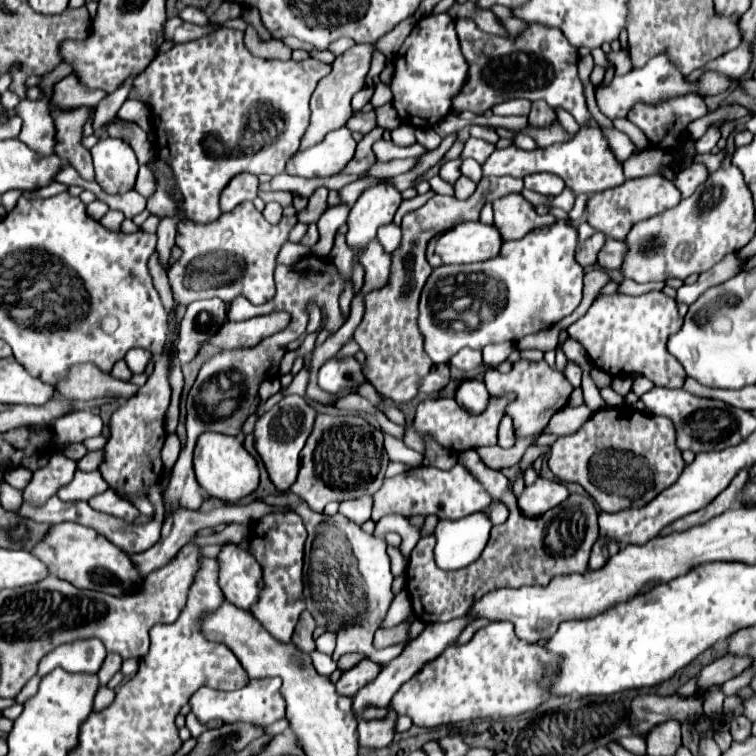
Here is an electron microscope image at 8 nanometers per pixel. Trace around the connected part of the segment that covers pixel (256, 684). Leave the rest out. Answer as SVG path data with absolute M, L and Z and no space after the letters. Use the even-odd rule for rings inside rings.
M262 678L262 680L250 680L246 688L234 690L234 692L222 692L222 690L212 690L212 688L200 688L192 698L190 698L192 712L202 720L224 720L224 722L248 722L256 726L270 726L276 720L284 718L286 714L286 704L284 698L278 692L278 678Z

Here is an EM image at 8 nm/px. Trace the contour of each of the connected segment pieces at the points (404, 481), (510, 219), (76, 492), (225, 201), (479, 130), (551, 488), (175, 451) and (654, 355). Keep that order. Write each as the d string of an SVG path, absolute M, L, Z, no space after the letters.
M460 462L446 472L438 470L438 468L418 466L396 478L384 480L382 488L374 494L372 520L378 522L382 516L388 516L388 514L398 514L404 518L436 514L438 518L458 520L458 518L484 510L490 502L492 499L486 488Z
M520 194L502 196L502 212L494 212L494 226L502 232L502 240L518 240L538 226L554 224L554 216L536 214L534 206Z
M76 470L74 480L58 490L58 498L60 500L90 500L96 494L106 492L110 486L106 484L106 480L102 478L102 474L96 472L82 472Z
M238 174L222 190L220 208L222 208L222 212L230 212L238 204L242 204L246 200L254 200L256 196L258 196L258 176L254 176L254 174Z
M472 124L472 128L470 128L470 136L474 136L474 138L482 138L482 140L486 140L486 142L490 142L490 144L496 144L496 142L498 142L496 132L494 132L492 128L488 128L488 126Z
M540 476L532 486L524 488L518 498L518 508L520 512L524 512L524 516L542 516L546 510L564 502L568 494L570 492L560 482Z
M170 434L166 440L164 440L164 446L162 446L162 462L164 462L164 470L170 470L174 466L174 462L178 460L178 454L180 454L180 442L178 442L178 436L176 434Z
M646 292L640 296L624 296L624 294L612 294L612 296L600 296L594 300L590 310L576 320L572 326L568 326L570 338L578 340L584 350L590 356L592 366L604 370L610 376L632 376L642 374L648 380L654 382L654 386L662 388L682 388L682 380L686 380L686 372L682 372L682 366L670 352L666 350L666 340L670 334L678 332L682 328L682 316L678 314L676 300L666 296L664 292Z

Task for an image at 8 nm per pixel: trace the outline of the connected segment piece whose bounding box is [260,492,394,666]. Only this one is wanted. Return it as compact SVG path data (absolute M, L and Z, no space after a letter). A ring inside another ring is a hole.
M292 492L278 494L278 496L262 496L260 500L266 502L268 506L290 508L290 512L296 512L306 524L308 538L306 538L306 562L304 562L304 598L306 598L306 608L316 618L318 626L328 626L330 630L338 632L338 642L332 660L338 662L338 658L346 652L362 652L370 660L382 666L390 662L392 660L390 648L376 650L372 646L374 632L382 624L388 606L394 598L392 594L394 576L390 572L386 540L366 534L358 524L350 522L342 514L326 516L326 514L312 512ZM338 538L346 538L344 544Z

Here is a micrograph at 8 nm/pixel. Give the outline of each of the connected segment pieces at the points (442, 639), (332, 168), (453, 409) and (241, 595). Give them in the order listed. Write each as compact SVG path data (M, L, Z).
M464 616L464 618L456 618L456 620L452 620L452 622L444 622L444 624L442 624L442 622L428 624L428 626L424 628L424 632L422 632L414 642L410 642L398 658L394 658L388 666L384 666L384 670L378 674L378 678L376 678L372 684L364 686L364 688L356 694L356 698L354 698L354 712L358 714L360 710L368 708L368 704L370 704L370 706L376 706L376 708L386 708L388 702L390 702L390 698L396 694L396 690L398 690L404 682L408 682L426 662L434 660L434 658L440 656L448 646L452 646L452 644L458 640L460 632L462 632L468 624L470 624L470 622L466 620L466 616Z
M344 126L326 134L320 144L292 156L286 164L286 172L302 178L332 176L346 168L346 164L354 156L354 150L356 140L352 137L352 132Z
M490 396L490 402L486 406L486 412L472 416L468 412L464 412L455 398L435 398L426 399L420 402L416 408L416 418L414 424L410 428L406 428L406 438L404 444L422 452L424 450L424 442L422 436L430 434L434 436L446 450L466 450L472 446L494 446L496 444L496 430L498 430L498 422L502 420L502 416L506 414L506 404L514 402L514 396L500 396L494 398Z
M224 544L216 556L220 566L218 584L226 600L238 608L250 608L262 590L262 568L254 556L236 544Z

